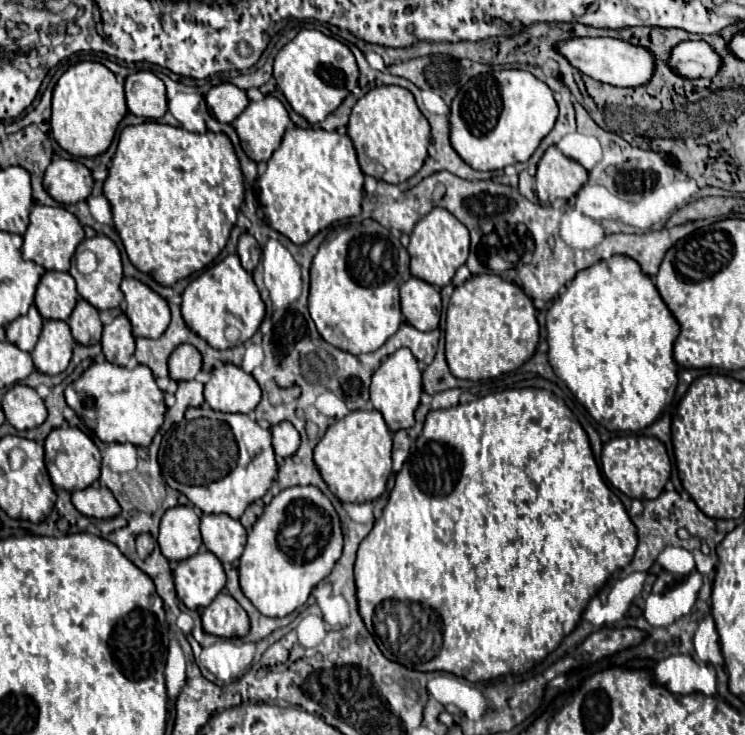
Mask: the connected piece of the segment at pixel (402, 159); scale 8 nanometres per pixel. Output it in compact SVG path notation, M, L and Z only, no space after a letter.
M380 86L372 88L354 104L348 122L348 136L354 142L358 164L364 174L388 184L400 184L422 168L428 156L426 148L430 146L430 124L406 88Z

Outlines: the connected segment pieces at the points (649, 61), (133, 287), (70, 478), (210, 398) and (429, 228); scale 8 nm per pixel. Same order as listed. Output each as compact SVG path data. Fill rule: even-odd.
M570 38L570 40L560 40L556 42L556 52L562 54L574 68L578 68L582 74L604 82L612 86L622 86L622 88L632 88L632 86L642 86L650 80L654 74L654 56L630 42L616 40L616 38Z
M124 278L120 290L126 298L126 316L132 324L132 334L138 338L162 336L170 324L166 300L134 278Z
M56 428L50 432L44 444L46 450L46 470L54 486L64 488L68 492L88 488L100 476L100 450L96 444L78 428Z
M220 364L212 370L208 384L204 386L204 398L210 408L218 412L252 412L260 402L260 386L234 364Z
M432 208L422 220L416 222L414 232L410 234L410 272L412 276L426 280L432 286L446 286L452 282L454 272L468 260L470 250L470 234L462 222L458 222L444 208Z

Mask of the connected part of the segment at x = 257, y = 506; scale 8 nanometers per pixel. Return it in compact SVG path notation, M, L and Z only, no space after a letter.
M254 502L254 504L250 504L250 506L246 508L246 512L242 514L242 518L240 518L242 526L244 526L246 530L250 530L250 528L254 526L254 522L258 520L258 516L262 514L262 510L264 510L264 504L262 504L262 502Z

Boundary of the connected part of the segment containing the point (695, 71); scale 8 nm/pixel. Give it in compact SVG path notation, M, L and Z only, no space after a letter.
M686 40L672 48L668 66L684 78L710 78L720 68L718 54L702 40Z

